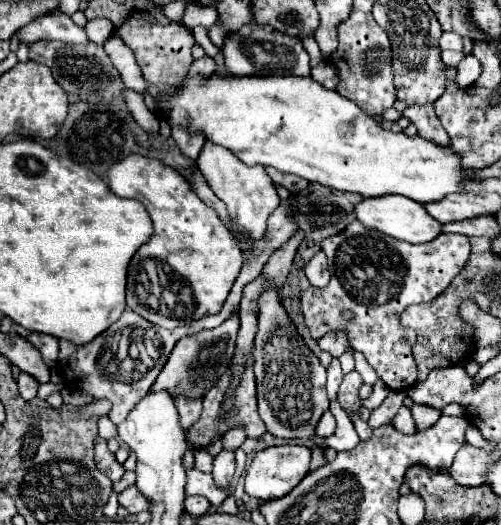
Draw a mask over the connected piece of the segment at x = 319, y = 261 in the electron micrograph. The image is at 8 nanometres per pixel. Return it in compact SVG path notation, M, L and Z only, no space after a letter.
M323 251L315 253L311 261L305 265L305 275L313 287L327 287L329 283L329 269L327 269L327 257Z

